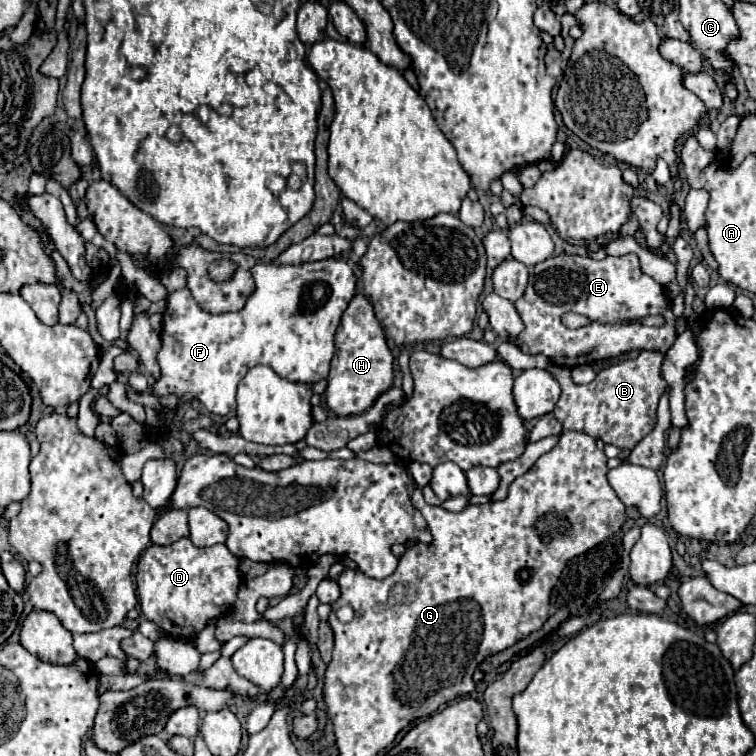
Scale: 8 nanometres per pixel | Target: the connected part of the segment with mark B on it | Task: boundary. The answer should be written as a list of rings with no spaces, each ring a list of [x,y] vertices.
[[[638,353],[636,357],[626,357],[606,365],[588,385],[574,385],[566,367],[548,365],[546,371],[550,371],[550,375],[554,375],[562,387],[560,401],[552,413],[564,425],[564,429],[580,431],[594,439],[602,439],[608,445],[624,447],[626,453],[620,457],[626,461],[634,445],[644,439],[656,425],[658,397],[668,387],[660,377],[660,363],[662,353]]]

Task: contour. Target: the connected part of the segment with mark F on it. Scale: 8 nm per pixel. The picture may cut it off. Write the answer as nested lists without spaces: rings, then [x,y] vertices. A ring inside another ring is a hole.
[[[324,259],[300,265],[256,263],[250,269],[256,289],[248,297],[244,309],[232,313],[208,313],[198,307],[190,289],[178,289],[168,295],[168,305],[162,315],[162,347],[158,351],[160,379],[150,385],[152,395],[176,395],[176,411],[198,399],[210,413],[228,415],[236,409],[236,385],[254,365],[266,363],[280,377],[302,383],[318,383],[328,377],[334,355],[334,333],[356,293],[356,275],[342,259]]]

